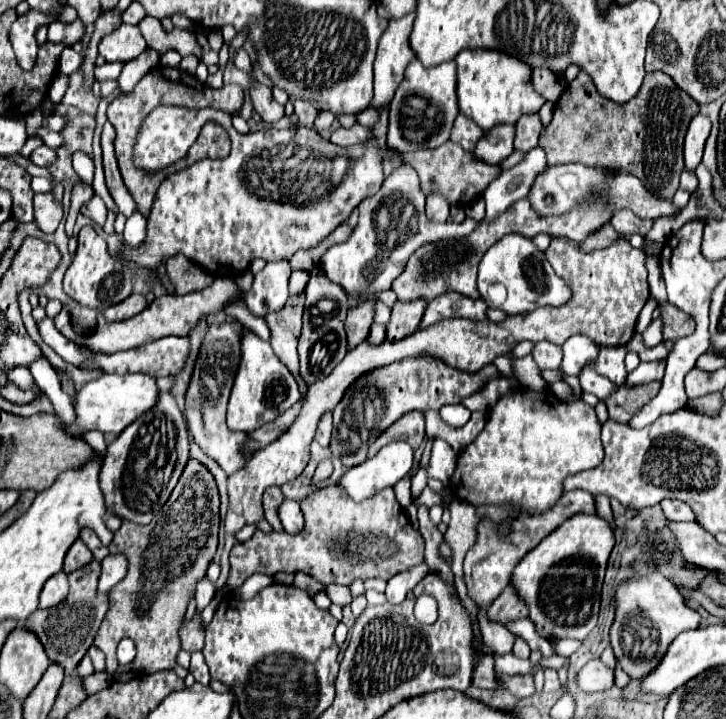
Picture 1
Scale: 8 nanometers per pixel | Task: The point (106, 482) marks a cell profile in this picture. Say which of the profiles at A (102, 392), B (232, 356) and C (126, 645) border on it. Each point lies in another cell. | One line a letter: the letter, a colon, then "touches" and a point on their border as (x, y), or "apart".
A: touches (139, 416)
B: touches (186, 425)
C: apart

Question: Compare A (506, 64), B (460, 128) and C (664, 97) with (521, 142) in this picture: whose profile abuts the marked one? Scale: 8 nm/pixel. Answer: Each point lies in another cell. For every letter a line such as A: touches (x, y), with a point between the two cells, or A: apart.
A: touches (525, 115)
B: apart
C: touches (539, 136)

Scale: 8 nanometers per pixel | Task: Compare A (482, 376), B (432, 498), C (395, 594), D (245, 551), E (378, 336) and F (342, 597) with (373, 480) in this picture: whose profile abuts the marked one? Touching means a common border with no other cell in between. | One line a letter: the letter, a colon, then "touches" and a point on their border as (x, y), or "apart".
A: touches (357, 464)
B: apart
C: apart
D: touches (364, 498)
E: apart
F: apart

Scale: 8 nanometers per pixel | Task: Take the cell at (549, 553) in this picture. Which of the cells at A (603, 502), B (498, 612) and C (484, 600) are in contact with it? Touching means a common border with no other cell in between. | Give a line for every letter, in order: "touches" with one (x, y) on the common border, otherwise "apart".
A: touches (605, 520)
B: touches (520, 598)
C: touches (546, 536)

